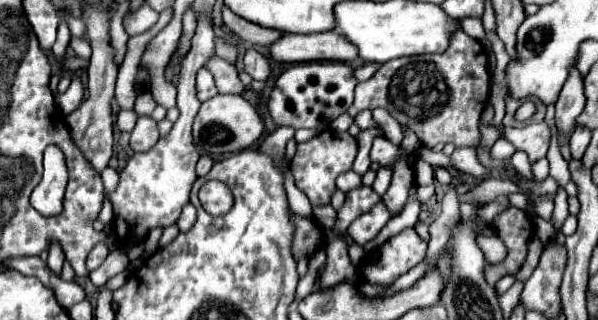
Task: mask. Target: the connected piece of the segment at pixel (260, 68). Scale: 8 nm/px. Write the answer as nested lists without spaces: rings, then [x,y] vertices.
[[[246,50],[244,56],[244,70],[254,78],[254,80],[266,80],[270,74],[270,64],[264,54],[256,50]]]

